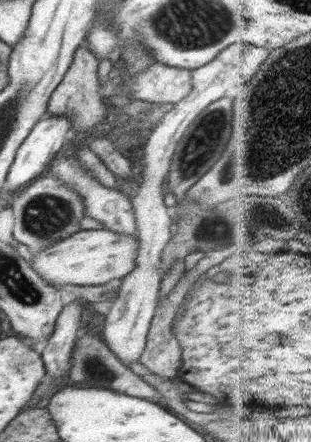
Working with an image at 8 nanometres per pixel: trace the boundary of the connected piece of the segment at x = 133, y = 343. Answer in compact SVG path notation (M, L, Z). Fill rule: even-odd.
M230 44L223 48L210 62L192 70L192 90L187 97L180 99L171 111L151 125L151 136L144 145L139 191L131 199L137 224L136 266L124 278L113 296L113 304L104 323L101 338L124 366L139 364L140 355L147 345L147 334L157 310L161 288L158 276L161 273L162 250L172 237L173 218L171 209L164 204L162 184L170 174L172 155L177 142L184 136L192 121L212 102L222 97L240 93L242 89L261 71L261 66L270 58L271 48L252 46L252 44ZM244 84L244 86L240 86Z

